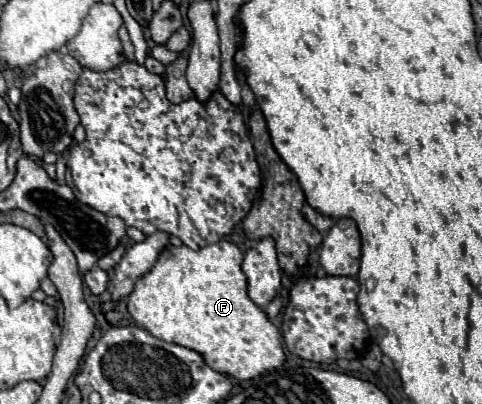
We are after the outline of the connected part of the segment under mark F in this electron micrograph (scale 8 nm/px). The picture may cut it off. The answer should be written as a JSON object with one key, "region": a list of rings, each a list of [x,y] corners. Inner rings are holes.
{"region":[[[226,239],[206,245],[198,251],[186,245],[182,247],[168,245],[160,253],[150,273],[146,273],[136,283],[134,291],[128,297],[128,311],[134,317],[134,321],[140,327],[144,327],[150,335],[166,343],[174,343],[198,351],[214,371],[220,371],[224,375],[236,379],[254,379],[264,371],[278,369],[286,361],[280,331],[276,325],[270,323],[268,315],[248,297],[246,275],[240,267],[242,259],[244,259],[242,251]]]}

